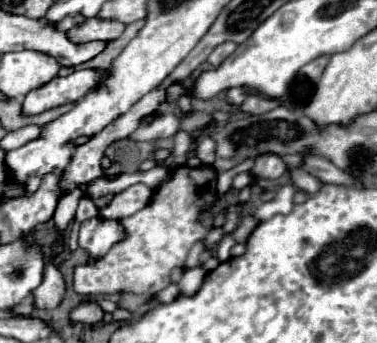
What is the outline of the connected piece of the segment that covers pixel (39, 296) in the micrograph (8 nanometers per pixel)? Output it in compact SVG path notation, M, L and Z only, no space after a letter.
M55 263L45 269L43 283L33 291L33 305L37 309L55 309L65 297L65 279Z

